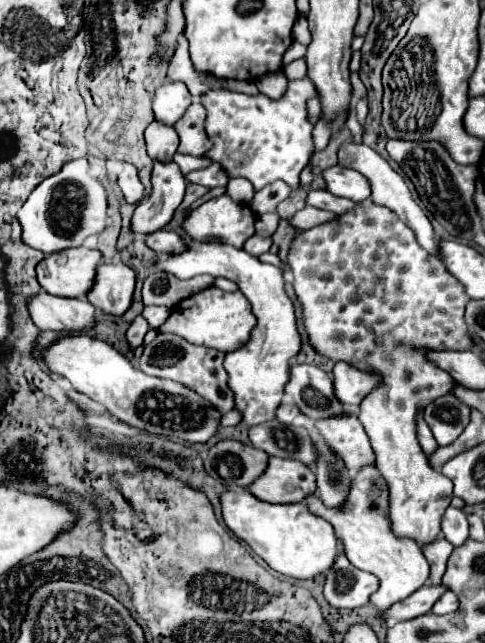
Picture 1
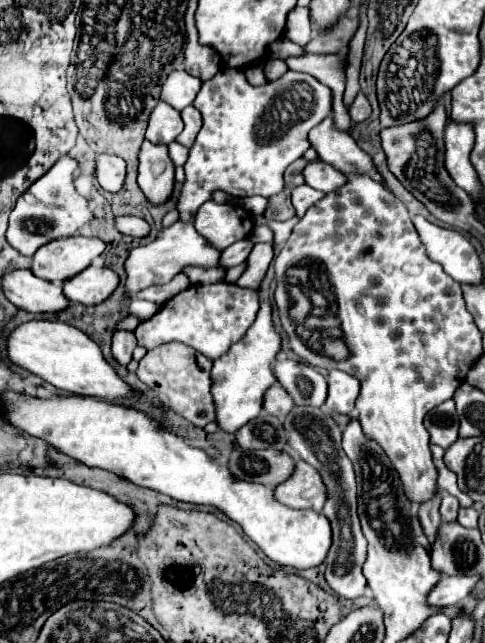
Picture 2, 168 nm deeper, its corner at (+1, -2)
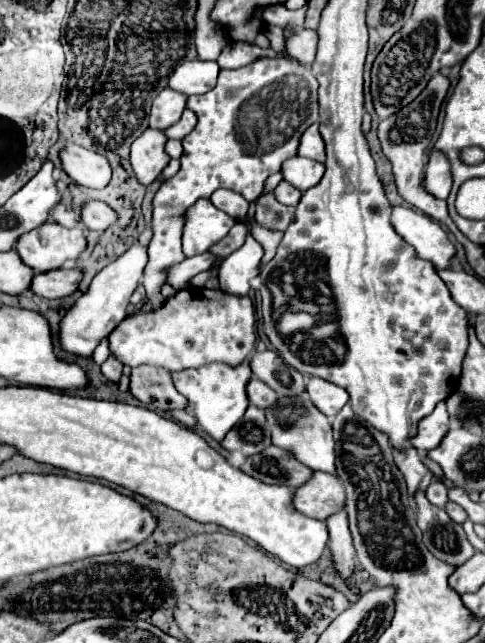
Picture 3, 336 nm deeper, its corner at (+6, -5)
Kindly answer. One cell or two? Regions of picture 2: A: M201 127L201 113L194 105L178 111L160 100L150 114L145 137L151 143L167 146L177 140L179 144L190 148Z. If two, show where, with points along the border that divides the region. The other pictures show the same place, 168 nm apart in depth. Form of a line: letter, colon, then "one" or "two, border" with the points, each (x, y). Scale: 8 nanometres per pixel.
A: two, border (180, 111), (183, 128), (176, 136), (177, 139)

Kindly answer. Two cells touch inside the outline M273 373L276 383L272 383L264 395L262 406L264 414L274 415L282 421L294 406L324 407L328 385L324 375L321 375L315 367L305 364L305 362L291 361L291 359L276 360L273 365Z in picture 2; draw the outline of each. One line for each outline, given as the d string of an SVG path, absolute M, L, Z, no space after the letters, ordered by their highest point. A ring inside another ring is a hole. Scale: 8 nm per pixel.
M291 359L276 360L273 373L276 382L293 398L294 406L324 407L328 385L315 367Z
M278 382L272 383L264 395L263 413L274 415L282 421L293 407L293 398L285 392L285 389Z

